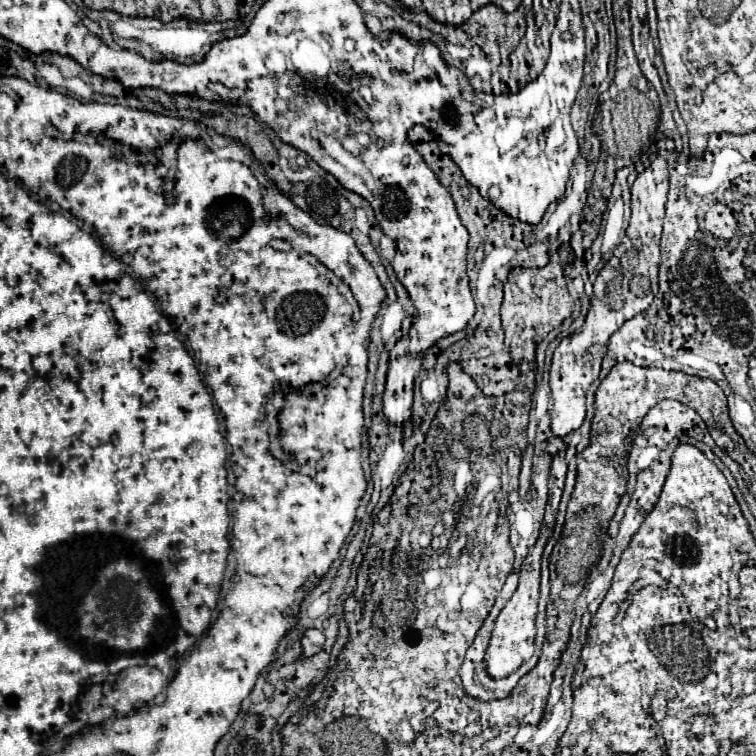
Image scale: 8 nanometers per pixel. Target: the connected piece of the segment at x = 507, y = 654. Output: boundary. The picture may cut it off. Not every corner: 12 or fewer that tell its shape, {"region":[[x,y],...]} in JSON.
{"region":[[545,530],[495,620],[485,672],[507,678],[533,656]]}

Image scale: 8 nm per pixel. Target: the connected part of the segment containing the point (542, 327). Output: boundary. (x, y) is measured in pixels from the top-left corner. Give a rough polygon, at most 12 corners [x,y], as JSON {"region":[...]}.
{"region":[[563,266],[509,272],[501,322],[523,378],[535,348],[573,312]]}

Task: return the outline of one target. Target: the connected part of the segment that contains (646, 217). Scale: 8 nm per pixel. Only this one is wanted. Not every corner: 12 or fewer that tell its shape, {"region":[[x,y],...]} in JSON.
{"region":[[669,168],[631,186],[623,242],[551,364],[551,432],[585,420],[607,342],[653,302]]}

